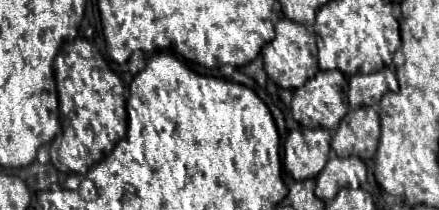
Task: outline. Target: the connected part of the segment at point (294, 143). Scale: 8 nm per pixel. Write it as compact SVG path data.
M297 128L285 140L285 170L295 180L315 178L329 160L331 134L325 128Z

